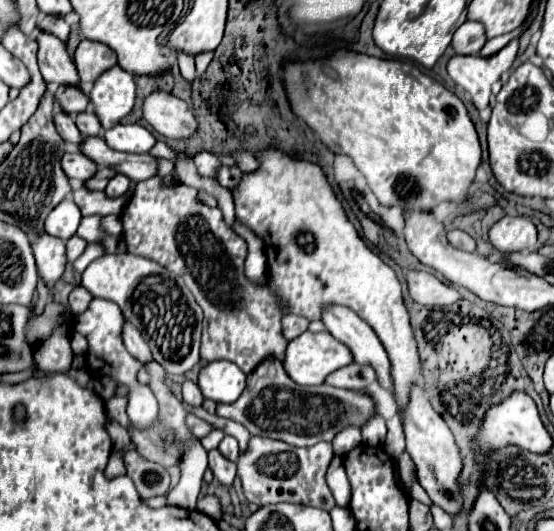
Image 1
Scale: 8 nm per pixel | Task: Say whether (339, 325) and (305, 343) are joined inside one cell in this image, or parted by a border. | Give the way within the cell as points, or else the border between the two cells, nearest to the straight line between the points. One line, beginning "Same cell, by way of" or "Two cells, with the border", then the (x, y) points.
Two cells, with the border (326, 331), (330, 332), (336, 340), (339, 340), (350, 349), (353, 361)

